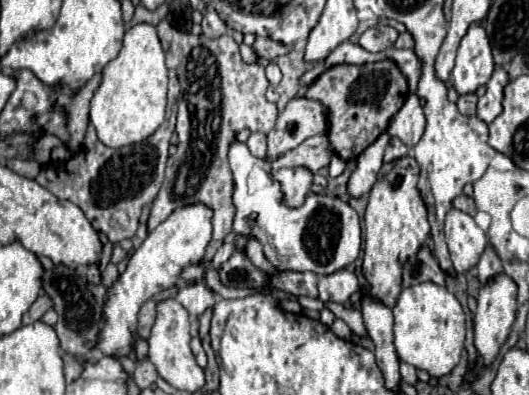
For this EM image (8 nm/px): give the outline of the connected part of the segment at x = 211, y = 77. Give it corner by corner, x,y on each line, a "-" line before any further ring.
165,19
157,25
157,33
161,39
161,45
167,55
167,67
175,69
181,85
181,97
179,97
179,111
177,111
177,153
169,157
167,161
167,171
165,171
165,181
151,205
151,215
147,221
147,227
153,229
159,223
163,223
175,209
193,205
193,203
203,203
213,211
211,223
213,223
213,239
225,239
227,233
231,231
233,225
233,215
235,207
231,205
231,169
229,169
229,143
231,139
241,131
241,129
251,129
251,131
261,131
267,133
273,129
275,119
277,119
277,107
275,103
269,103
265,99
265,91
269,87
269,81
265,77
265,67
263,65
247,65
243,63
239,55
239,45
235,39
227,33
217,39
209,39
203,35
191,35
173,29

